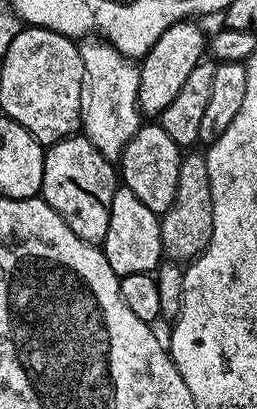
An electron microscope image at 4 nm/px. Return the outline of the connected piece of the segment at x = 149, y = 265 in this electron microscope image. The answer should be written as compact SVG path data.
M117 187L114 199L110 203L110 227L106 227L106 239L102 242L106 263L121 278L126 275L155 274L156 268L164 257L162 235L160 234L160 217L134 191Z

